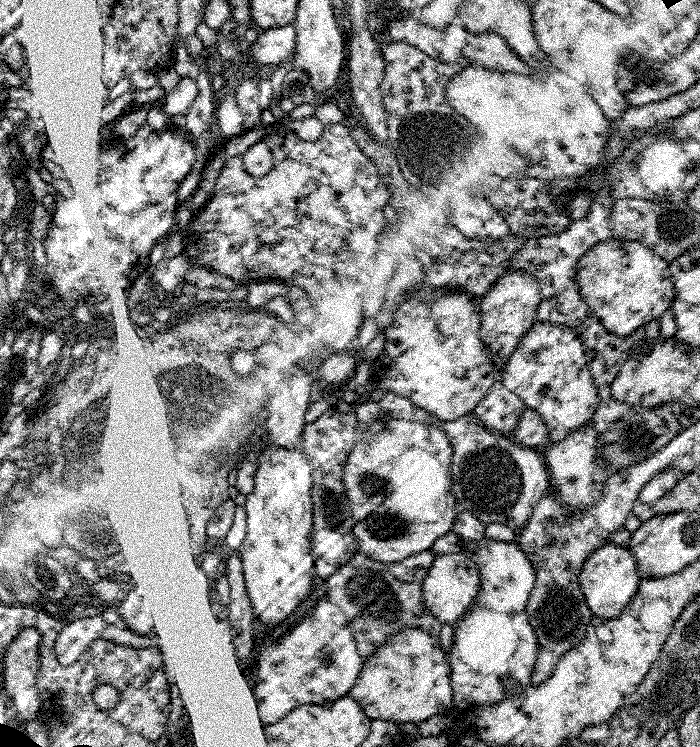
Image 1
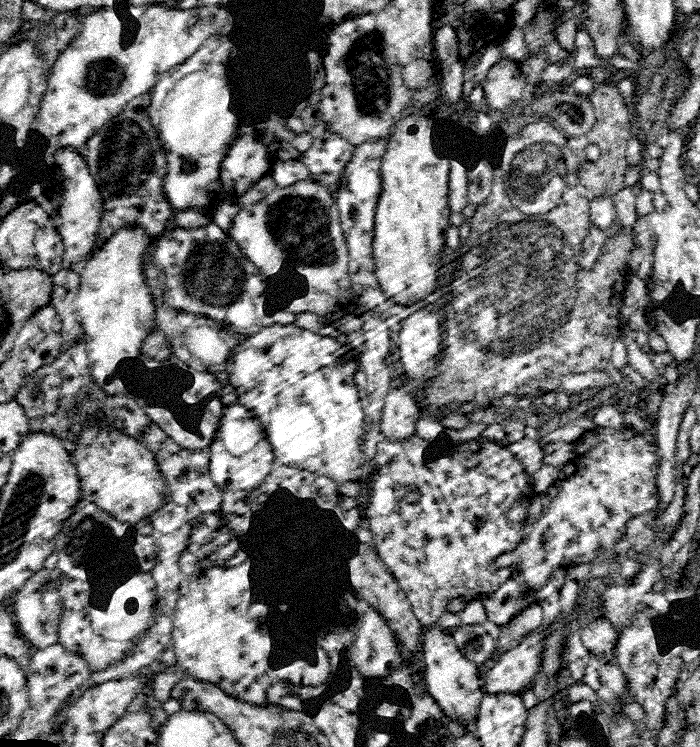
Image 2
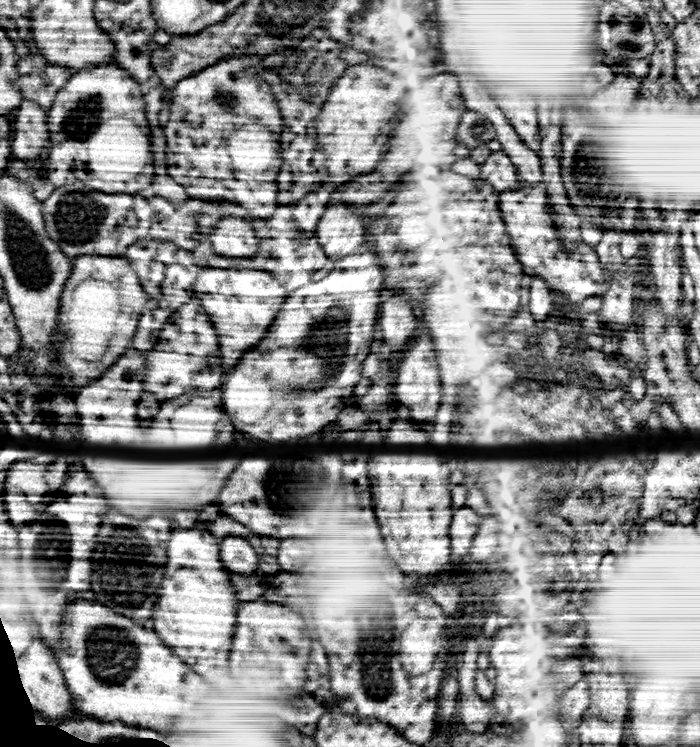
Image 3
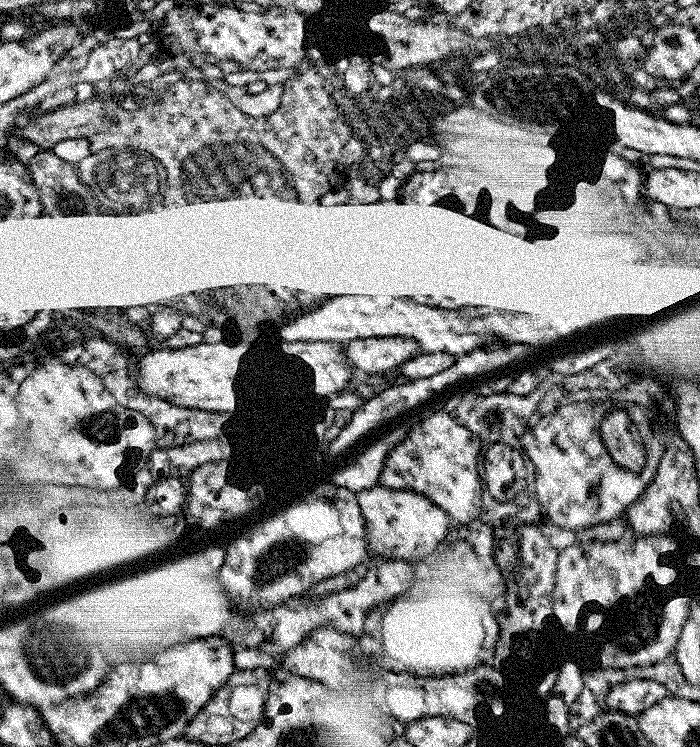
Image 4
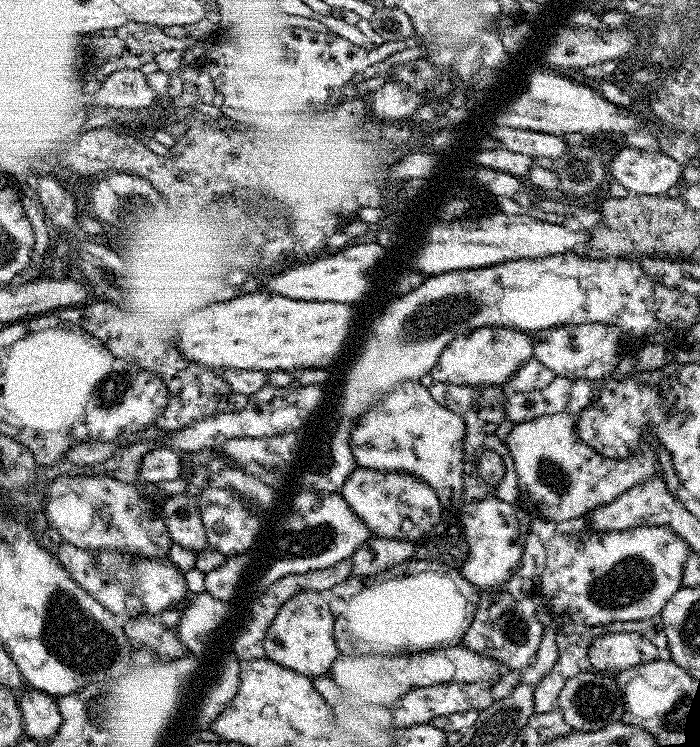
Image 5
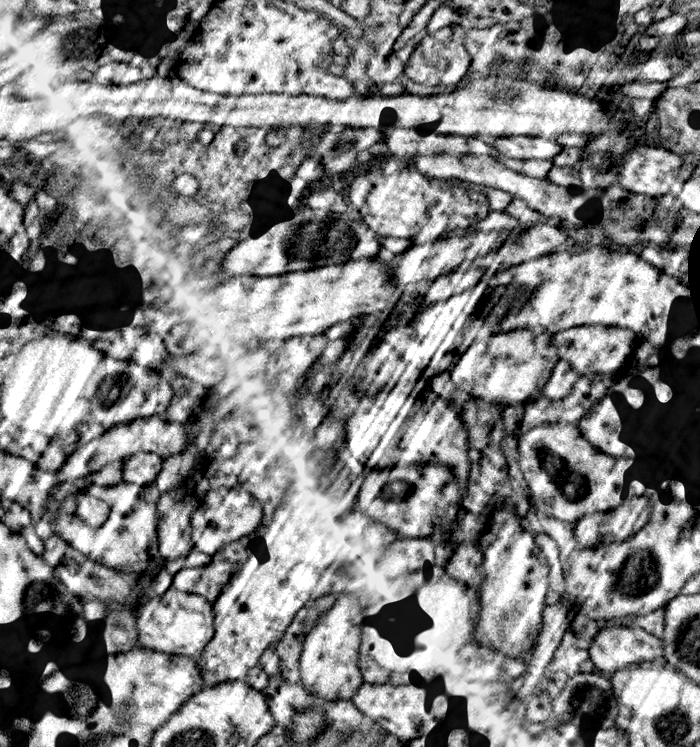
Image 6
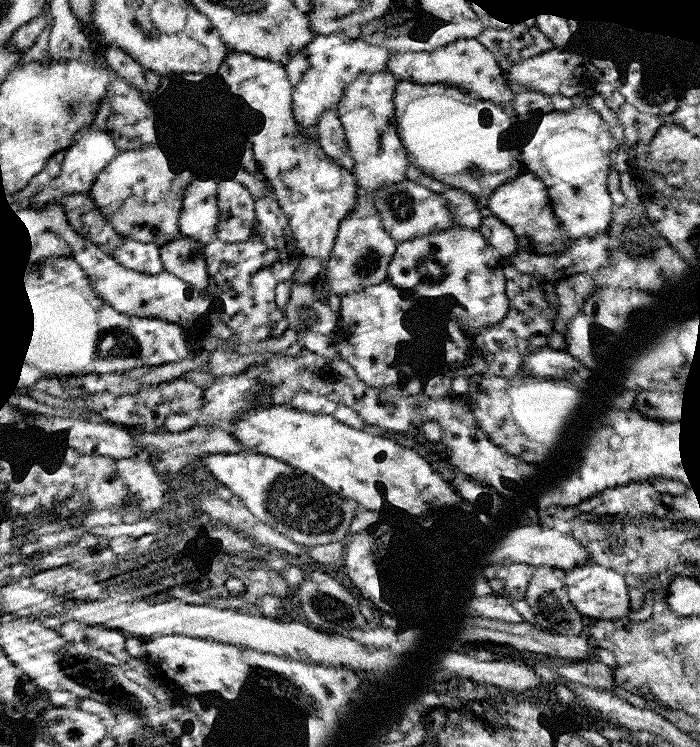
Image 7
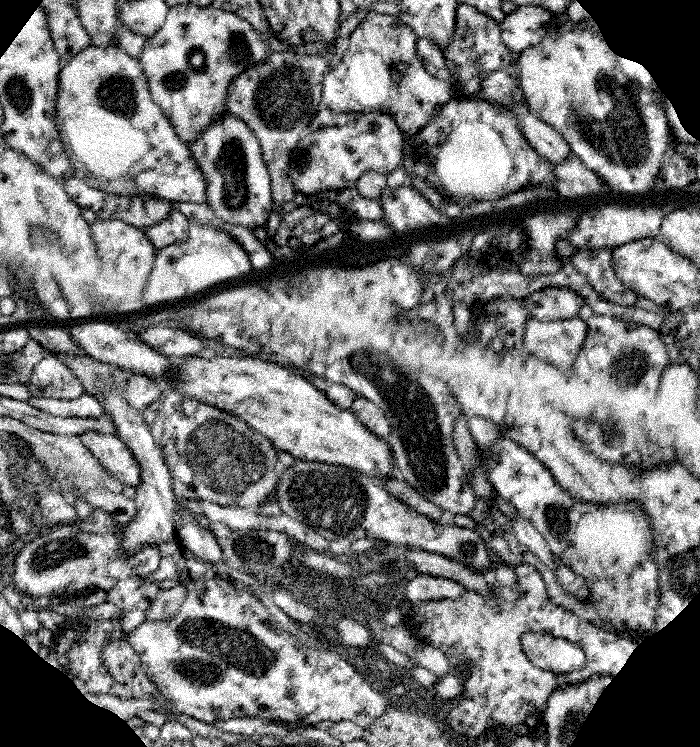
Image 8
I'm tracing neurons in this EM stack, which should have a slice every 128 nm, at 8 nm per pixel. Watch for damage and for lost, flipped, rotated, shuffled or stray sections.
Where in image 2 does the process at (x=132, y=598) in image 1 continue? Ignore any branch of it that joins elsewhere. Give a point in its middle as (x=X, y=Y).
(x=504, y=84)

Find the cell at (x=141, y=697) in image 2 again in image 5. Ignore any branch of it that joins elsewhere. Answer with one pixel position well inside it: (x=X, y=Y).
(x=697, y=572)

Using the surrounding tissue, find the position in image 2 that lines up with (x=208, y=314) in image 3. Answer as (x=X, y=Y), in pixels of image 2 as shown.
(x=211, y=449)

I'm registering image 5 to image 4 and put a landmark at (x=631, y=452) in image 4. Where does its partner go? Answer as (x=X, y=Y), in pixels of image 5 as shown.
(x=623, y=456)

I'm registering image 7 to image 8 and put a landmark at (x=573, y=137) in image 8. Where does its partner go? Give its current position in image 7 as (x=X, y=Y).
(x=380, y=39)

